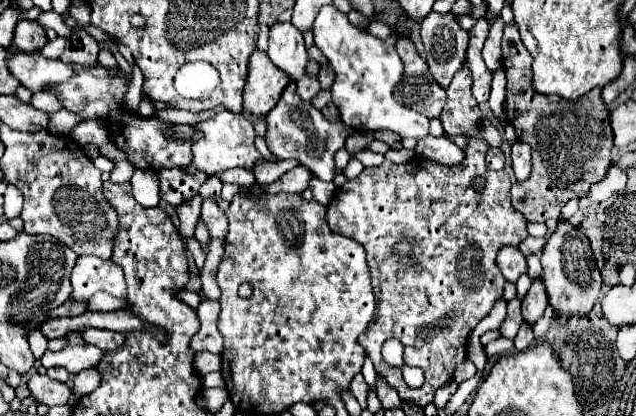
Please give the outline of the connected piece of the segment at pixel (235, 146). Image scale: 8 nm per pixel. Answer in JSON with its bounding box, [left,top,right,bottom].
[184,111,264,177]

